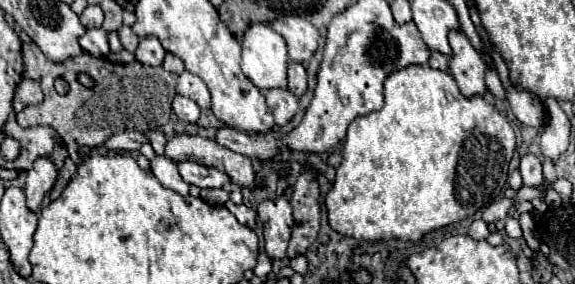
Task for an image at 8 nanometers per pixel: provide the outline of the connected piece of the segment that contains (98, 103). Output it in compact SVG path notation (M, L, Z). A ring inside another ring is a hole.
M29 42L23 44L23 64L25 64L25 78L39 80L45 100L37 106L27 106L23 112L17 114L19 126L37 126L47 124L57 130L63 144L67 146L69 158L79 164L85 154L83 148L93 148L103 144L115 132L125 130L153 130L169 122L171 116L171 102L175 98L175 82L177 76L163 70L161 66L145 66L141 62L131 64L115 64L107 58L95 58L91 54L75 56L63 64L55 64L43 56L37 44ZM87 72L97 86L93 90L81 86L77 82L77 74ZM55 78L65 78L69 84L69 92L59 96L53 88Z

